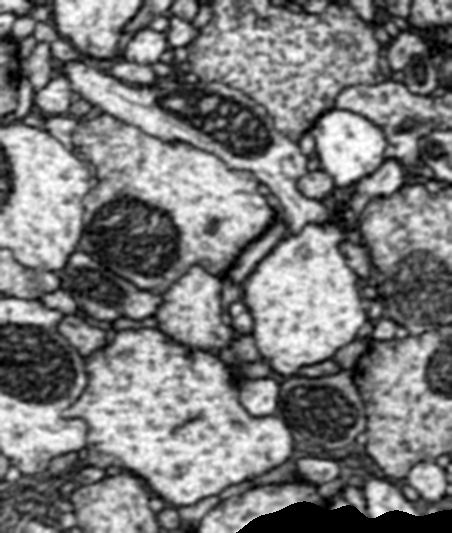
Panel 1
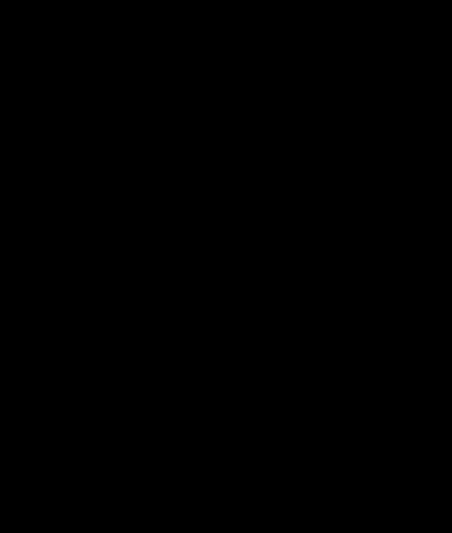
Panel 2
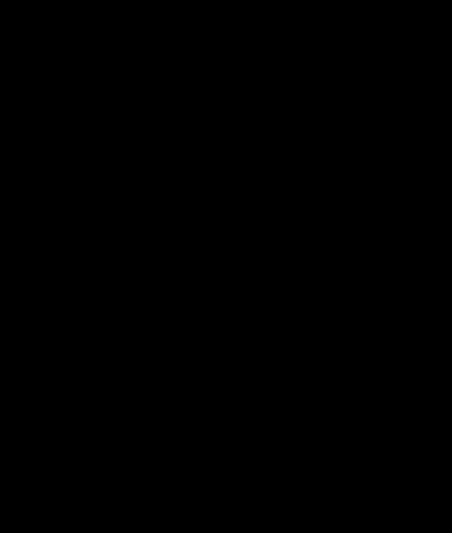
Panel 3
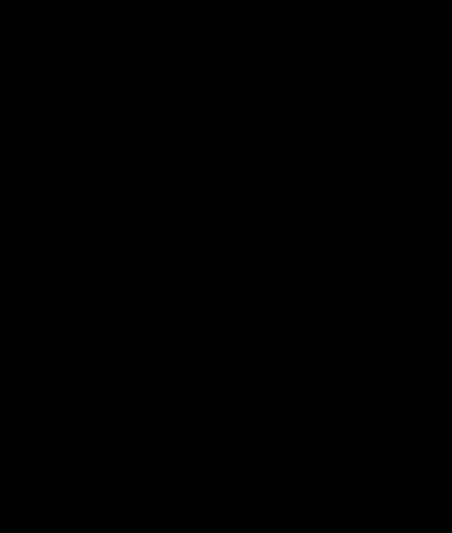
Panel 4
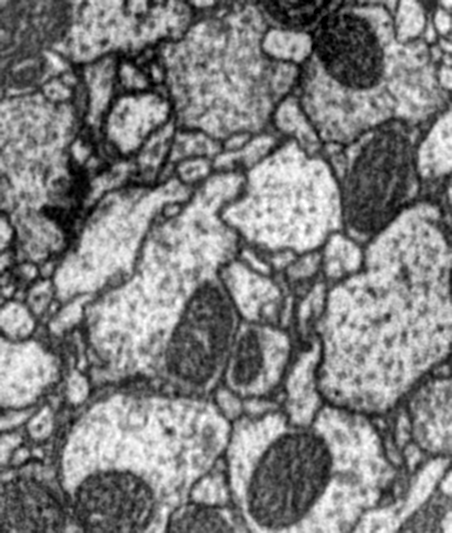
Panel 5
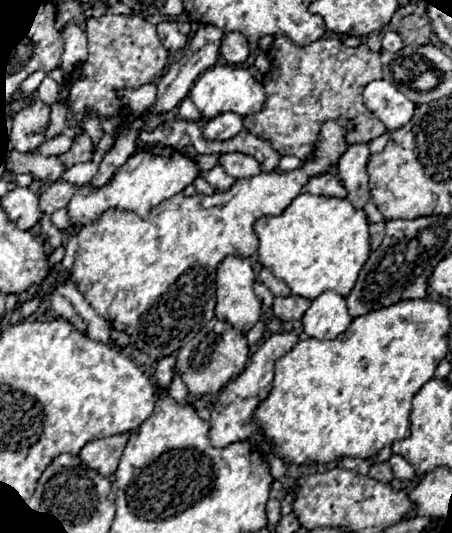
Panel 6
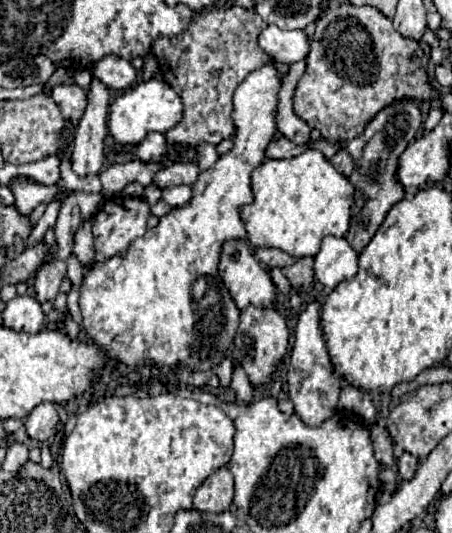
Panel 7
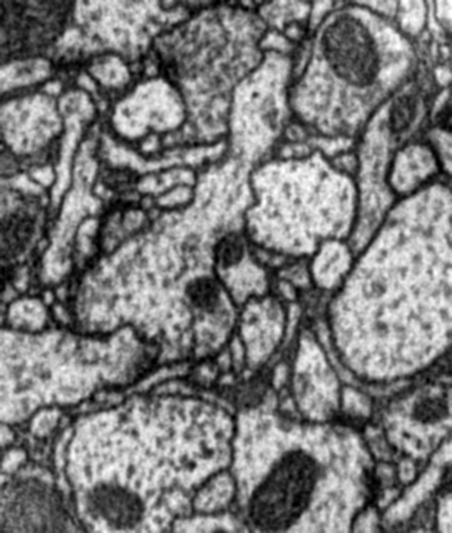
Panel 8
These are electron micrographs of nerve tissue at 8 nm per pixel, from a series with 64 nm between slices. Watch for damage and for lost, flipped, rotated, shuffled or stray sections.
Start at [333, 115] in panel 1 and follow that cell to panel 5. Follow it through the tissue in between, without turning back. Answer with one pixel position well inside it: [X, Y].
[135, 116]

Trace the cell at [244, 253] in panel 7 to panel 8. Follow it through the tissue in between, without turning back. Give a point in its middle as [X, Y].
[243, 276]

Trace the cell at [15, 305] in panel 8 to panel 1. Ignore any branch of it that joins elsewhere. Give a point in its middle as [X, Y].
[145, 48]

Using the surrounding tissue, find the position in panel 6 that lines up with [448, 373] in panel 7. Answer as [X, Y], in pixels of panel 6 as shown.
[365, 470]

